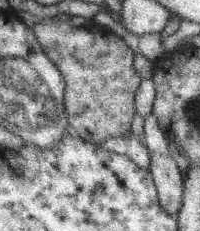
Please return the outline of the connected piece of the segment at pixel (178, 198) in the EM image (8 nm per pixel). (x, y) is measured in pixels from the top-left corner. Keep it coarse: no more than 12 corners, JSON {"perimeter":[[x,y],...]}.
{"perimeter":[[151,155],[163,210],[177,215],[183,175],[171,155]]}

